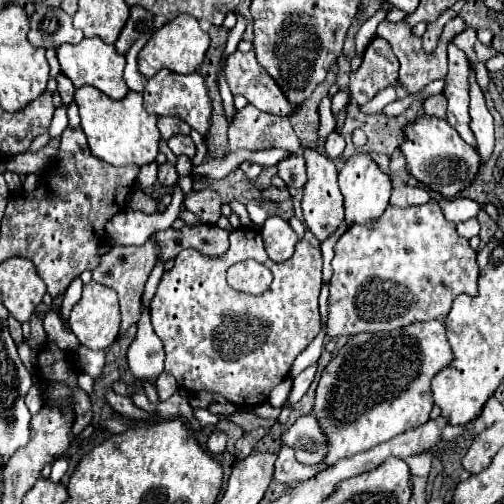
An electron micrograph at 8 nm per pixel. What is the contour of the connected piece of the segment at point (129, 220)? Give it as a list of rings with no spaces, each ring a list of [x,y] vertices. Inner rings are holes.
[[[176,185],[172,191],[172,201],[162,213],[144,215],[142,211],[134,209],[120,211],[106,225],[106,233],[110,235],[112,245],[142,245],[152,233],[172,227],[172,223],[178,219],[183,201],[184,193]]]

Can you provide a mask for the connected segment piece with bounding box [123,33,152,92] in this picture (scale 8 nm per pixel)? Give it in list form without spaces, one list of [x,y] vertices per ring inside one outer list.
[[[152,33],[140,37],[126,54],[126,67],[124,69],[123,77],[128,88],[132,91],[142,92],[144,90],[146,80],[138,70],[137,56],[141,49],[146,45],[151,35]]]

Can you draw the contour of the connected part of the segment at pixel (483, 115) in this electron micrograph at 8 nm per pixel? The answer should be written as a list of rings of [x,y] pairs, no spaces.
[[[470,75],[470,129],[478,139],[478,153],[482,157],[482,167],[486,167],[488,159],[494,151],[494,117],[488,111],[482,89],[478,87],[474,75]]]

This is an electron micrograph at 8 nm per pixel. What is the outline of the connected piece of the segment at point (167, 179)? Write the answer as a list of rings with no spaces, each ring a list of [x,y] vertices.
[[[170,163],[160,165],[160,167],[158,167],[158,181],[160,181],[162,185],[168,185],[168,187],[176,185],[176,181],[178,181],[178,173],[176,173],[174,165],[170,165]]]

